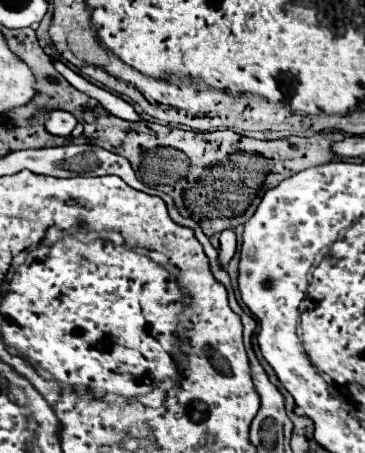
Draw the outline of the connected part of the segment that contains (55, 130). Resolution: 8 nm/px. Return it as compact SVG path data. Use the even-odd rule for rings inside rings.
M51 111L51 115L45 121L45 131L51 135L61 135L61 137L69 137L71 131L75 129L77 121L71 113L67 111Z

